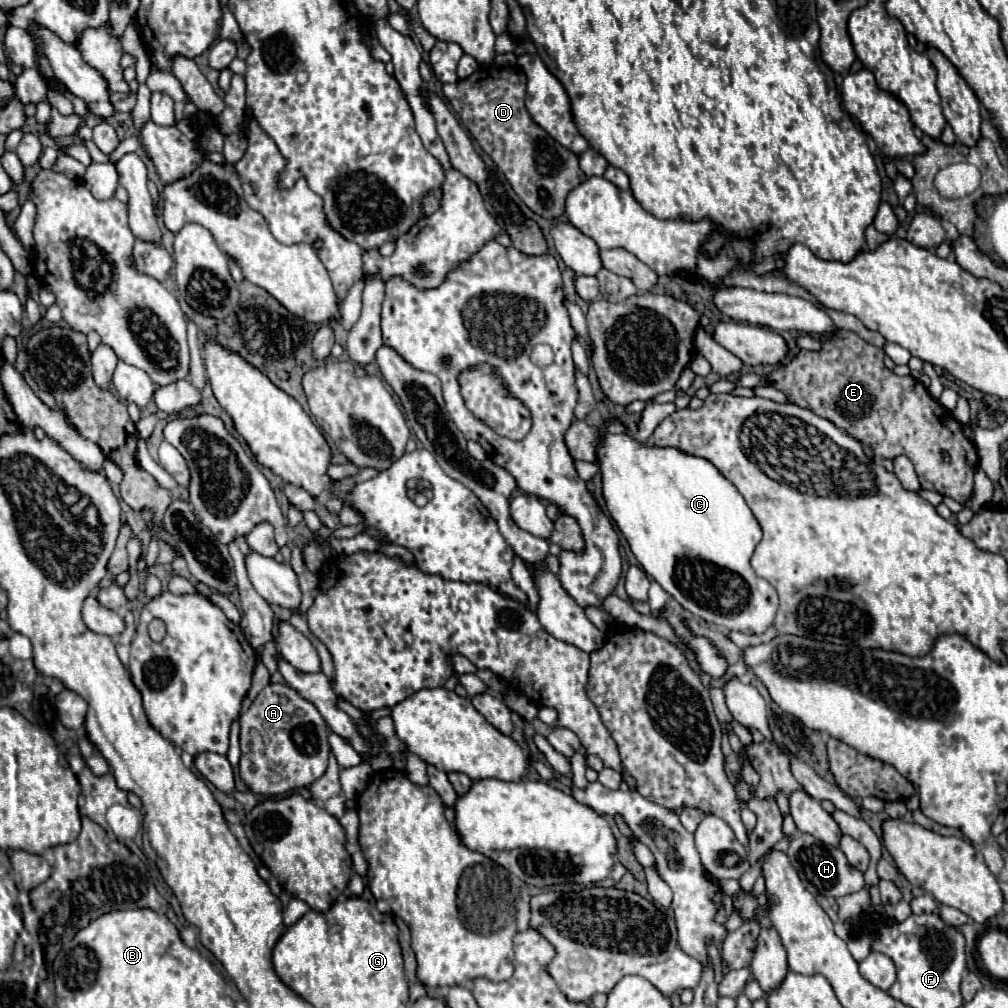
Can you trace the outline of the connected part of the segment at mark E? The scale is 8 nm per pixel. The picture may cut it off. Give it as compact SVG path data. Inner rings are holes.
M838 329L838 335L820 337L820 351L800 349L786 365L774 369L764 375L772 387L780 389L790 403L798 407L806 407L816 415L830 419L838 429L858 439L870 459L894 459L898 455L906 455L916 469L922 489L938 491L940 495L952 497L958 503L968 503L974 493L974 473L978 469L978 451L974 443L966 437L962 423L958 423L952 411L944 409L928 389L914 377L900 377L894 371L886 369L884 353L880 347L874 347L860 339L852 331ZM942 453L950 455L950 461L944 461Z

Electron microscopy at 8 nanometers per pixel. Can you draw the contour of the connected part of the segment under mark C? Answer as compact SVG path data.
M612 417L602 421L596 463L600 467L602 495L610 517L626 537L642 569L660 583L666 593L692 615L728 631L764 633L772 625L778 609L776 589L760 579L750 565L754 549L762 541L762 529L740 491L708 459L672 447L654 447L636 441L626 425Z

